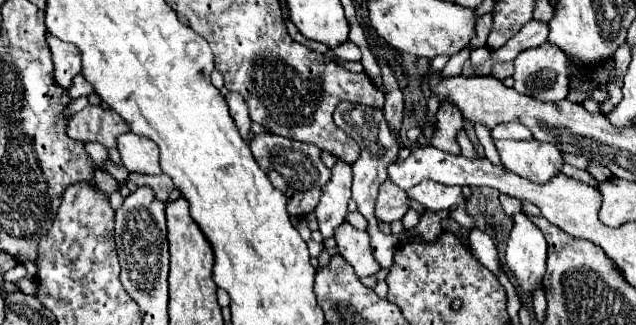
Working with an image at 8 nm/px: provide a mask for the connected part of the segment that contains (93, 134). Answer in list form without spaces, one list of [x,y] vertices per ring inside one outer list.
[[[87,105],[69,119],[67,133],[77,141],[97,141],[107,149],[117,147],[117,137],[129,133],[129,125],[119,113],[101,105]]]

